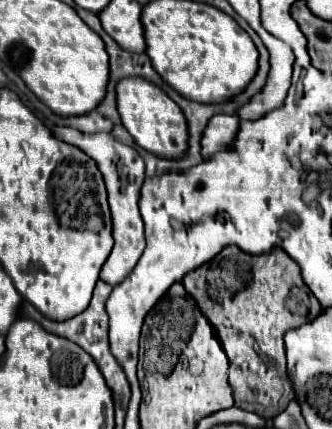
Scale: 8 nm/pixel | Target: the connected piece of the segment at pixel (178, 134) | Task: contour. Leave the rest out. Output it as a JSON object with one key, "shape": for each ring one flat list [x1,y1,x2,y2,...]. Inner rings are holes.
{"shape":[[145,78,119,80,117,110,123,126,143,150,163,158,179,158,187,150,187,122,183,120,183,112,179,112,179,106,153,82]]}

